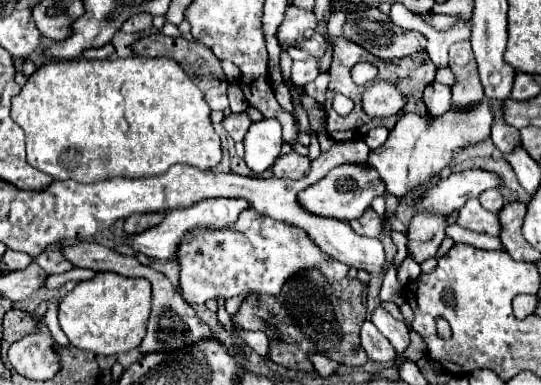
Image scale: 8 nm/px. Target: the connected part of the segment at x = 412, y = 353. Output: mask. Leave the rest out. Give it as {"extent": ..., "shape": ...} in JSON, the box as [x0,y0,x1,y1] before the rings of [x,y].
{"extent":[404,331,424,361],"shape":[[[410,331],[410,345],[404,351],[404,357],[418,361],[420,357],[424,357],[424,341],[420,339],[420,335],[416,335],[416,331]]]}

